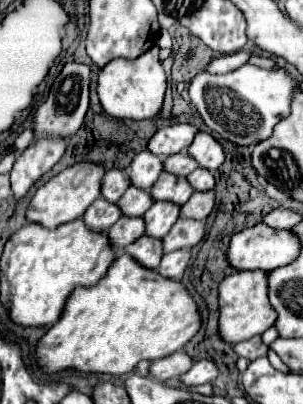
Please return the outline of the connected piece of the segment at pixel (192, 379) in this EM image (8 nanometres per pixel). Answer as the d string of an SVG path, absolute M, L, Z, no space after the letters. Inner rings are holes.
M199 359L195 361L195 365L183 373L179 379L187 385L201 385L201 383L211 383L219 377L219 369L215 365L215 361L211 359Z

